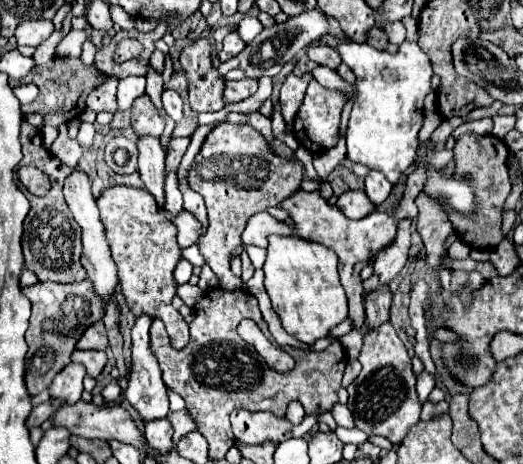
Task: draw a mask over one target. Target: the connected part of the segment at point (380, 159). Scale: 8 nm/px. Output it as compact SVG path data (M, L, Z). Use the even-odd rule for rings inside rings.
M405 40L395 54L357 42L341 44L337 50L341 60L355 72L355 88L359 92L347 124L347 158L383 172L391 184L397 184L415 160L417 132L423 126L423 100L431 92L431 62L427 54L409 40Z

